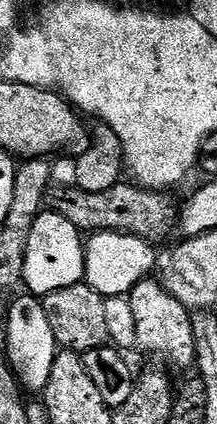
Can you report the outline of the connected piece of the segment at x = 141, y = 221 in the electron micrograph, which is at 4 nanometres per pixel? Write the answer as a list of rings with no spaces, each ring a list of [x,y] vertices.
[[[119,181],[104,192],[87,192],[75,185],[69,187],[49,186],[44,194],[44,207],[58,213],[77,227],[81,233],[97,231],[121,231],[123,235],[133,235],[147,239],[149,243],[159,244],[159,239],[167,237],[178,227],[178,203],[171,199],[171,194],[160,189],[149,189],[143,185],[135,187],[132,183]]]

